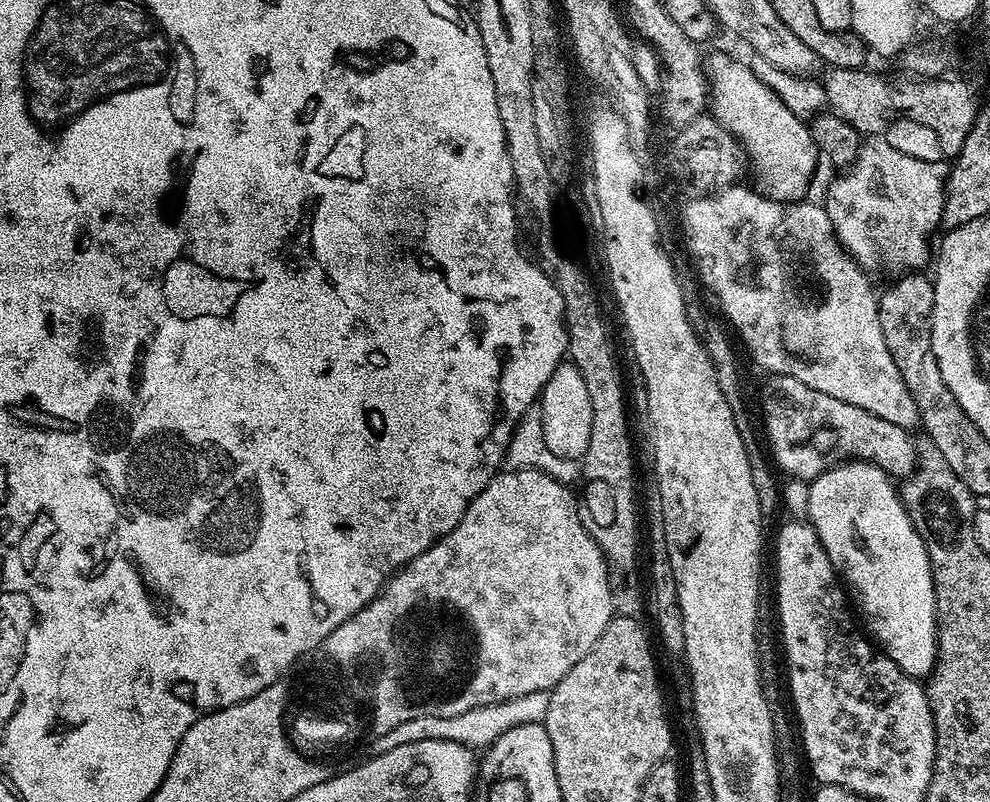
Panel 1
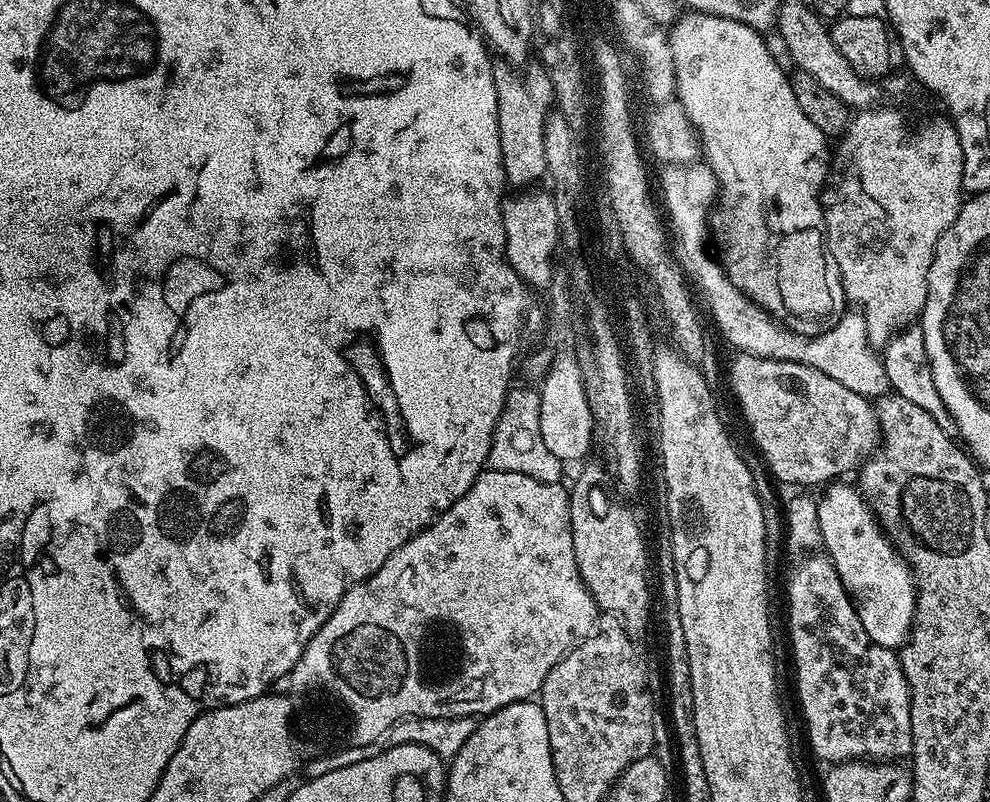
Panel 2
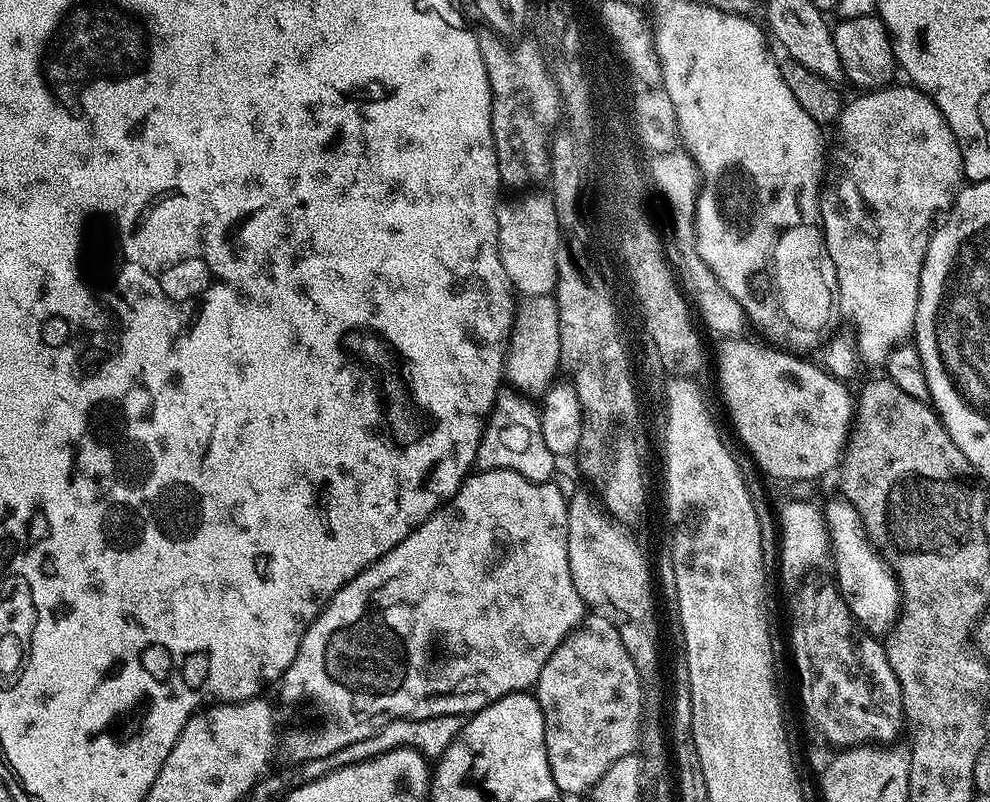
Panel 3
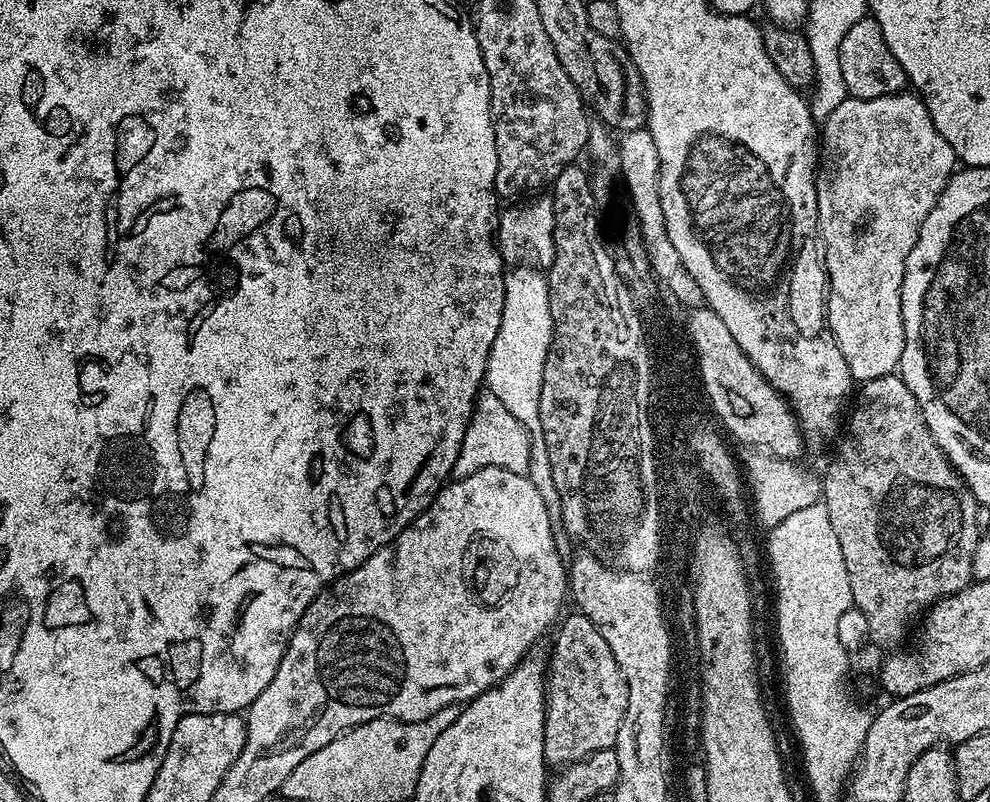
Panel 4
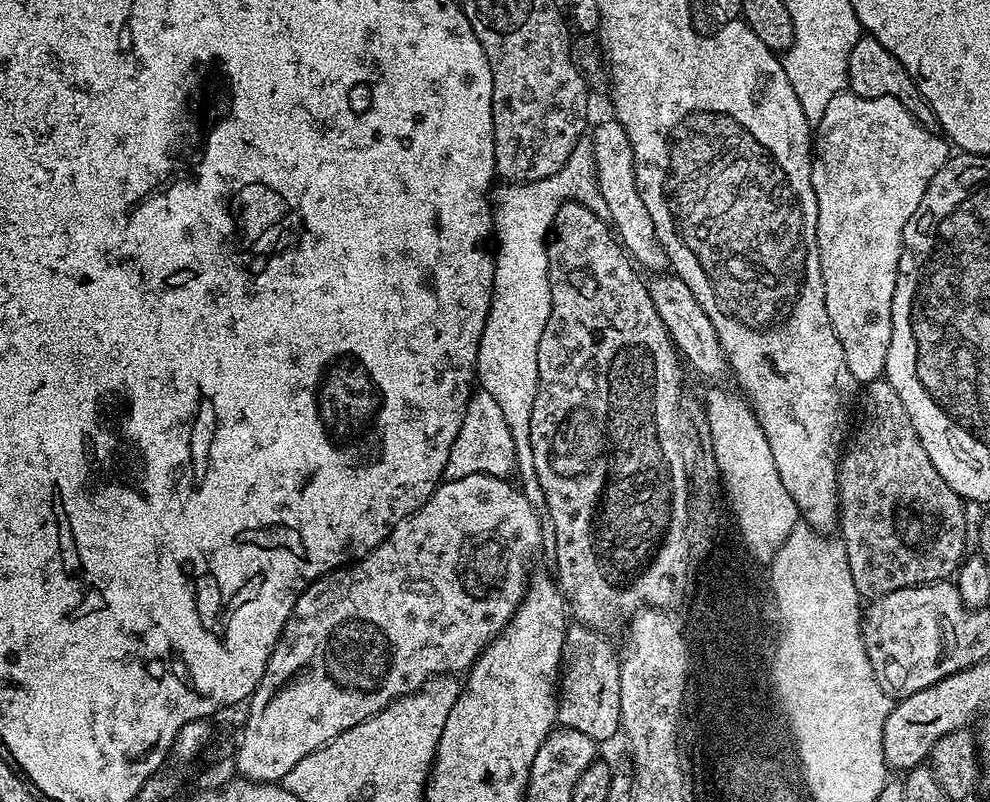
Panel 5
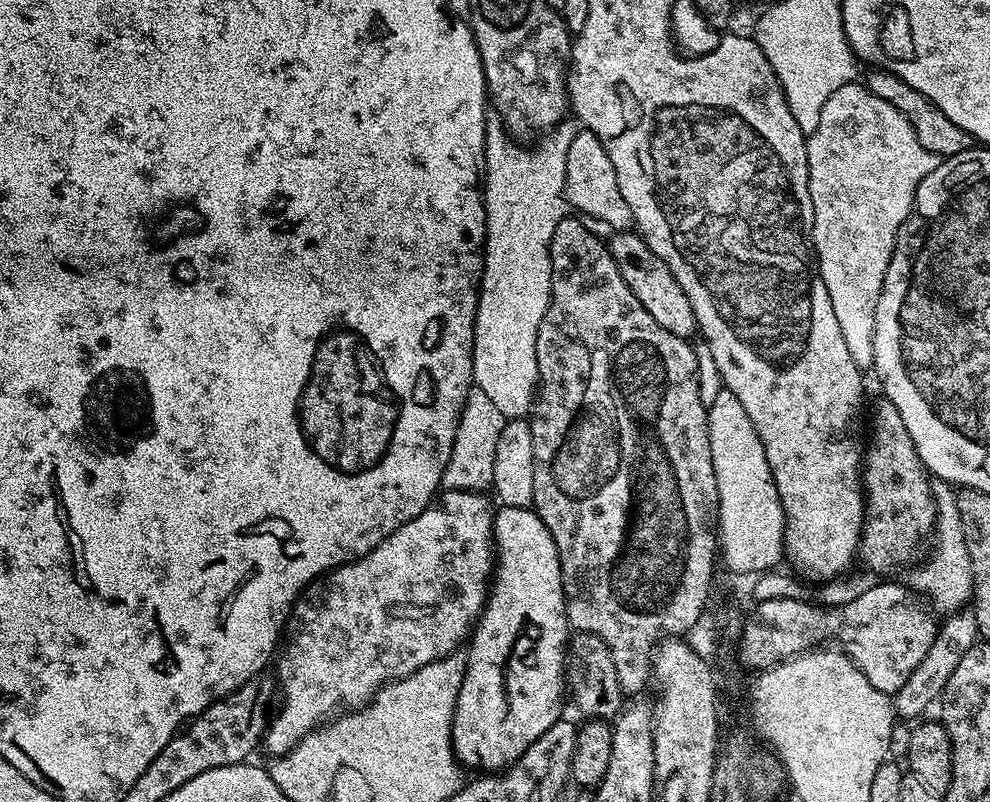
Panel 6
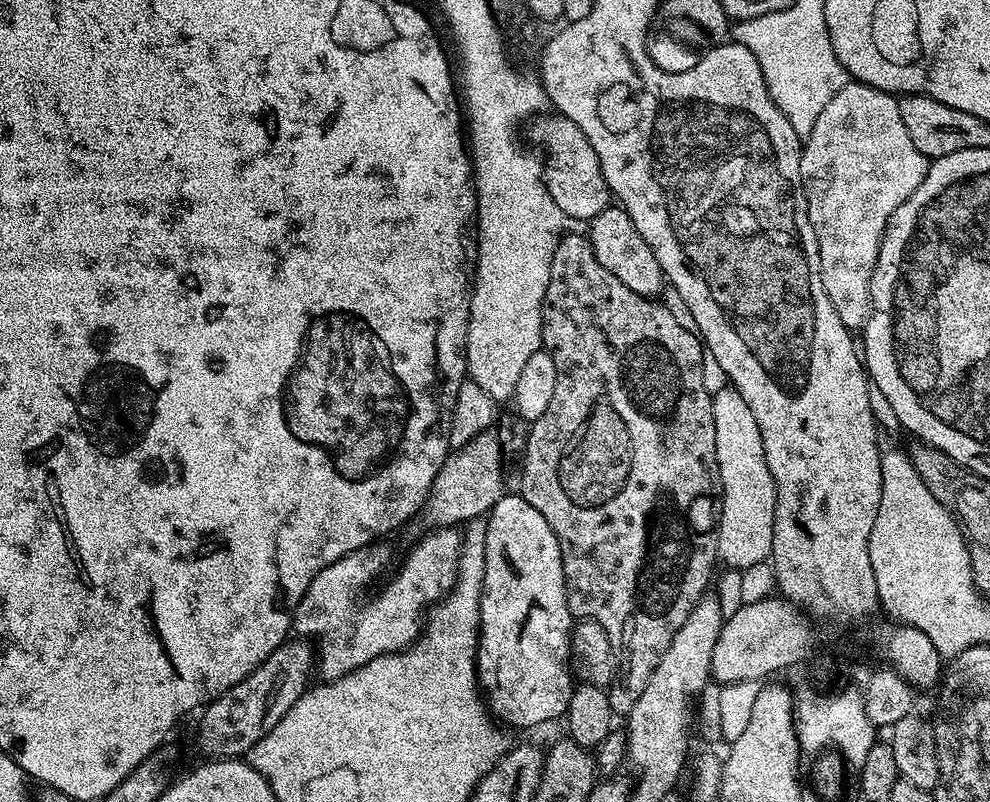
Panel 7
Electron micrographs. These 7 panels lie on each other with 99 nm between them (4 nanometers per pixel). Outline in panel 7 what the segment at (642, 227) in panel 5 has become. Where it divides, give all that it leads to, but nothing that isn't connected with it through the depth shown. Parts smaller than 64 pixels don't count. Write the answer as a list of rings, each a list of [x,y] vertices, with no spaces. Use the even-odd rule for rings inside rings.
[[[552,114],[549,120],[540,124],[540,140],[548,147],[548,160],[546,156],[543,165],[550,198],[554,198],[554,203],[563,210],[569,221],[591,222],[595,216],[602,214],[602,210],[610,207],[608,183],[600,169],[598,154],[594,154],[594,146],[590,146],[586,134],[582,134],[574,122],[565,116]]]

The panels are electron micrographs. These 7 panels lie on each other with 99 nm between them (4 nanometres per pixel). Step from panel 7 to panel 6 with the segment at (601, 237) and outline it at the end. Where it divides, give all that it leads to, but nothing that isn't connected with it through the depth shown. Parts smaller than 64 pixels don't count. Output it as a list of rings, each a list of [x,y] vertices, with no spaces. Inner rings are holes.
[[[620,230],[613,236],[616,237],[607,241],[610,254],[622,274],[626,286],[630,286],[634,298],[638,298],[638,302],[642,302],[642,306],[646,306],[650,318],[654,318],[654,322],[658,322],[658,326],[670,330],[670,334],[678,334],[685,338],[692,338],[692,335],[695,337],[698,329],[694,310],[690,310],[690,298],[686,298],[686,290],[682,290],[682,286],[678,286],[678,282],[674,278],[674,274],[670,274],[666,262],[662,262],[662,258],[658,258],[658,254],[654,254],[654,250],[650,250],[648,243],[635,230]]]

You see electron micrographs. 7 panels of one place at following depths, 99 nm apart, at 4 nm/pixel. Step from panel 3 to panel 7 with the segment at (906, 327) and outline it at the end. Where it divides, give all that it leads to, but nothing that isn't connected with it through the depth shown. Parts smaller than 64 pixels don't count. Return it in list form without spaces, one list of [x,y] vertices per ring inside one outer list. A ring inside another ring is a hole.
[[[859,82],[845,83],[844,87],[834,94],[834,98],[826,102],[826,110],[818,114],[818,122],[814,122],[814,130],[810,130],[810,134],[803,141],[800,153],[800,185],[804,187],[804,200],[808,204],[808,221],[818,242],[822,286],[826,286],[826,298],[830,298],[830,306],[834,306],[834,314],[838,314],[838,318],[842,318],[842,322],[850,330],[863,329],[868,322],[870,315],[868,303],[872,300],[872,271],[875,273],[878,268],[880,241],[884,229],[888,227],[888,220],[894,214],[896,207],[924,181],[925,171],[926,158],[914,146],[914,142],[910,142],[910,134],[900,117],[899,103],[889,93],[882,92],[879,88],[869,88],[867,84]]]

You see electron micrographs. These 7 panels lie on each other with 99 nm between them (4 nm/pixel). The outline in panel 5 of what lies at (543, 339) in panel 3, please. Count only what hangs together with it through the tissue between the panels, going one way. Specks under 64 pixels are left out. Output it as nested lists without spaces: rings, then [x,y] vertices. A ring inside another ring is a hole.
[[[581,138],[574,146],[568,161],[560,170],[550,174],[550,178],[535,180],[529,184],[505,183],[500,193],[494,196],[494,286],[492,301],[486,318],[486,326],[482,330],[482,342],[478,346],[475,379],[479,387],[494,402],[498,402],[502,414],[506,418],[506,426],[510,426],[510,434],[516,443],[517,457],[524,458],[530,452],[530,414],[534,410],[534,398],[538,390],[538,342],[542,338],[542,330],[546,330],[546,322],[550,318],[550,278],[548,277],[548,238],[554,222],[554,214],[563,204],[573,198],[580,198],[583,192],[597,191],[596,177],[589,170],[595,169],[592,158],[592,141]]]

